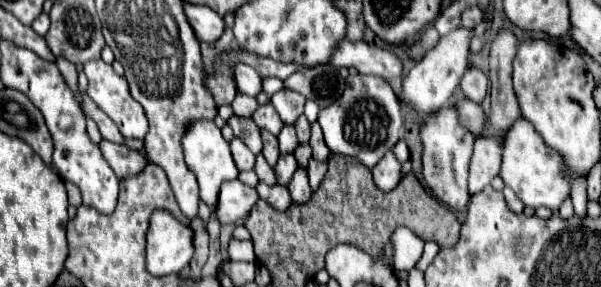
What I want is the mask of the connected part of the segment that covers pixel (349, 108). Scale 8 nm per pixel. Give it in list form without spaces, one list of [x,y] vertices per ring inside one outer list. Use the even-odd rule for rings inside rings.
[[[348,76],[344,94],[328,108],[320,110],[318,124],[322,126],[326,146],[330,152],[358,158],[364,166],[374,168],[378,160],[394,148],[404,126],[400,102],[388,82],[378,76]]]

